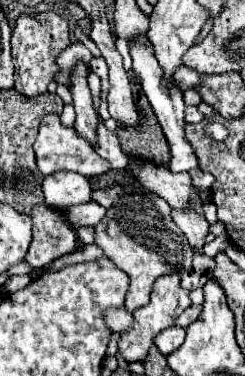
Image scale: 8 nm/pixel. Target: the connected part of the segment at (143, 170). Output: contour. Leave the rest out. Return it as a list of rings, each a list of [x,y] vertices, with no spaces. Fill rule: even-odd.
[[[130,163],[130,167],[136,173],[138,181],[148,191],[166,199],[172,209],[178,211],[190,209],[192,195],[198,195],[202,203],[212,201],[212,191],[192,187],[192,179],[188,173],[172,173],[168,167],[154,167],[154,163],[144,163],[142,167],[134,167],[134,163]]]

